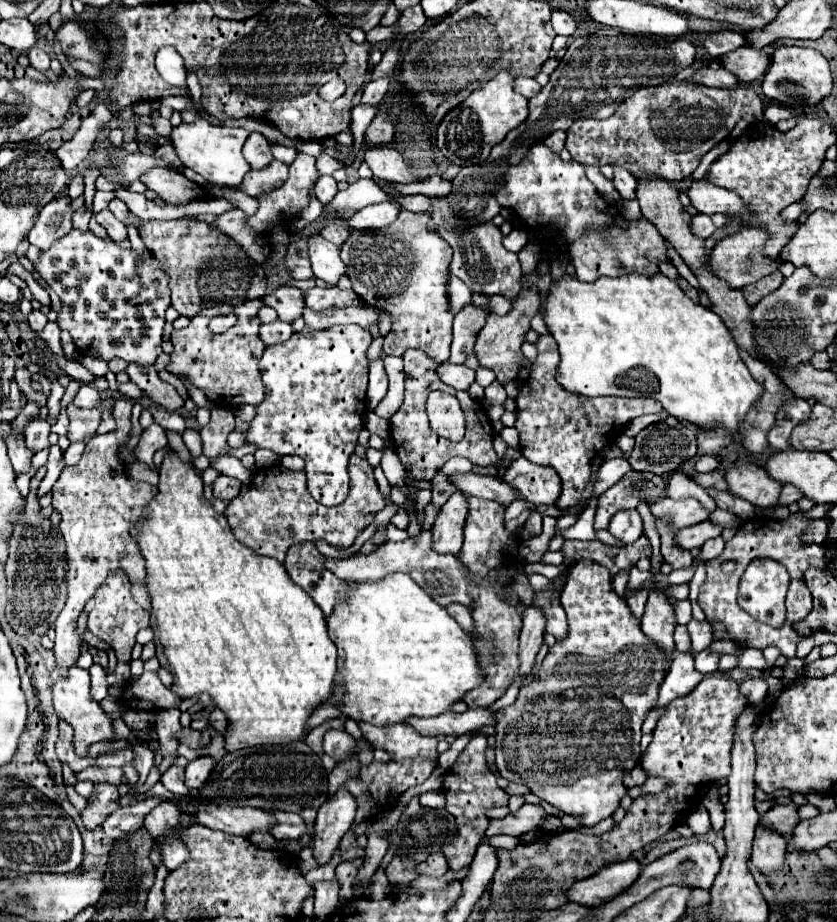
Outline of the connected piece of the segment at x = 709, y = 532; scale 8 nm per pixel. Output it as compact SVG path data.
M707 519L703 523L697 523L697 525L691 525L691 527L681 529L675 539L677 539L677 543L683 549L693 549L693 547L701 547L711 537L719 537L721 531L723 531L721 525L717 525L711 519Z

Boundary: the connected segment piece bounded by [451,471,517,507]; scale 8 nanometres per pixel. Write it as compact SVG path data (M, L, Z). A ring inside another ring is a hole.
M469 471L469 473L455 473L455 475L451 475L451 479L459 491L475 495L475 497L483 497L489 501L497 501L503 507L509 507L513 503L513 499L517 499L515 489L509 487L507 483L499 481L497 477L473 475Z

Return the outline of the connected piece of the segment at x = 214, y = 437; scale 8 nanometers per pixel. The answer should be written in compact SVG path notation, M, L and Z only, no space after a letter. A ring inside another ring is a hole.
M215 407L213 409L213 417L211 417L211 423L201 429L203 447L205 447L209 459L217 459L221 455L233 455L233 457L241 459L243 455L253 454L256 451L257 447L249 443L245 443L239 449L229 447L227 445L227 435L233 429L235 429L233 411L231 409L223 409L223 407Z

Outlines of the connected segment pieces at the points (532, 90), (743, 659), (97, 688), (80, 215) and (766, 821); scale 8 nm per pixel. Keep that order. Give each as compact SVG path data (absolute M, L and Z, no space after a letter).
M517 77L515 79L515 91L525 95L527 99L531 99L531 97L535 97L541 91L541 85L535 79L531 79L531 77Z
M743 649L741 655L739 655L739 665L741 667L753 667L753 669L759 669L759 671L771 669L759 649Z
M91 665L89 669L89 675L91 675L91 697L95 701L103 701L107 697L107 673L101 665Z
M81 207L81 209L73 215L73 227L77 227L77 229L87 229L91 215L93 215L93 209Z
M793 801L787 805L773 805L771 811L767 811L761 817L759 825L775 829L775 831L789 837L789 833L793 833L793 825L797 825L797 821L801 821L797 811L799 811L799 805L795 805Z

